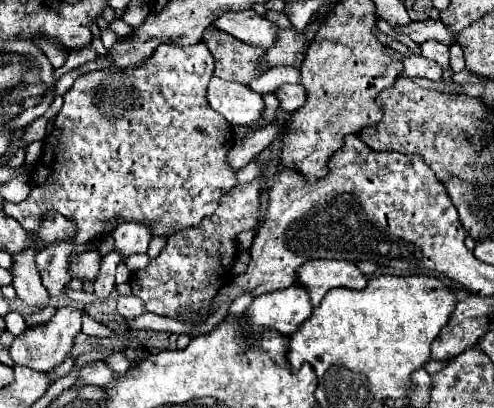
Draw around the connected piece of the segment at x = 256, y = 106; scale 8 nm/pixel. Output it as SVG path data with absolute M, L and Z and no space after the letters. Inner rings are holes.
M212 77L206 97L208 105L224 115L230 125L252 125L262 117L264 111L262 95L252 91L248 85L236 81Z

